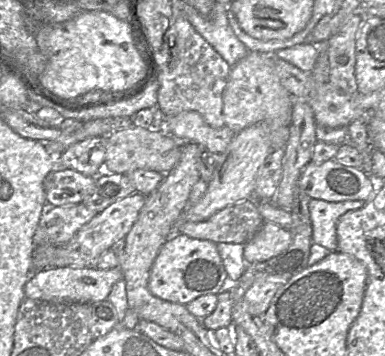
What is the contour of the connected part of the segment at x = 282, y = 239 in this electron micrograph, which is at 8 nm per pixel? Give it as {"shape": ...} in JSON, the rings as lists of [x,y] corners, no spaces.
{"shape":[[[264,222],[255,236],[245,243],[244,258],[247,264],[268,260],[286,250],[292,241],[289,229]]]}

